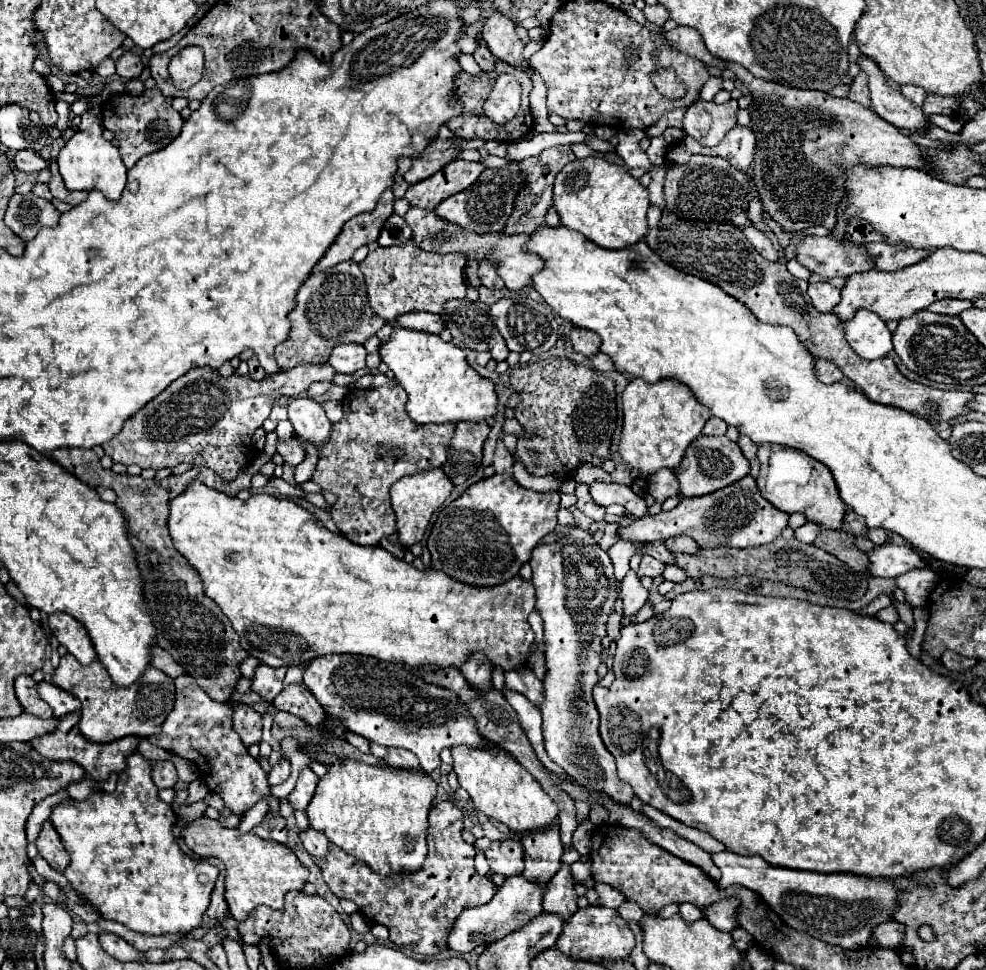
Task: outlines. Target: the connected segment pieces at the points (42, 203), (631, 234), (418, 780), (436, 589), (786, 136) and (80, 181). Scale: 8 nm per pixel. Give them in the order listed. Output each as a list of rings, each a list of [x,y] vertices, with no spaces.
[[[35,193],[13,195],[5,213],[5,225],[21,239],[31,241],[39,229],[53,227],[59,221],[59,211]]]
[[[599,157],[567,163],[555,177],[553,201],[561,223],[579,231],[599,247],[623,249],[641,241],[647,233],[647,209],[651,205],[647,189],[633,179],[627,169],[611,165]]]
[[[341,759],[333,763],[325,777],[319,779],[317,791],[305,809],[313,829],[321,831],[333,845],[341,847],[345,853],[367,863],[375,873],[383,877],[411,877],[421,869],[427,855],[425,833],[427,815],[431,801],[435,797],[435,781],[427,773],[413,773],[395,767],[373,767],[353,759]]]
[[[195,481],[193,485],[189,485],[189,489],[185,489],[185,493],[181,493],[181,497],[175,497],[171,501],[169,535],[173,539],[175,549],[181,551],[181,555],[199,571],[203,587],[205,587],[205,595],[211,597],[233,623],[235,631],[241,637],[241,647],[249,651],[249,655],[257,657],[261,663],[269,667],[297,665],[297,663],[305,663],[305,661],[311,661],[313,657],[327,655],[327,653],[355,653],[355,655],[367,655],[367,657],[375,657],[375,659],[395,663],[395,665],[405,665],[409,669],[425,667],[425,669],[443,673],[449,667],[459,669],[475,651],[481,651],[495,667],[501,667],[507,673],[513,669],[521,669],[525,665],[525,657],[533,645],[533,631],[527,623],[529,613],[535,609],[535,585],[531,579],[523,579],[521,575],[517,575],[511,581],[505,581],[493,587],[477,587],[469,583],[461,585],[461,581],[455,581],[447,573],[441,573],[433,567],[425,567],[423,571],[417,569],[415,565],[405,563],[403,559],[397,559],[381,545],[365,547],[365,545],[357,545],[349,541],[345,535],[331,533],[311,511],[303,509],[301,505],[289,499],[279,499],[269,493],[257,493],[257,495],[251,495],[247,501],[241,501],[237,497],[229,497],[221,491],[209,489],[207,485],[201,485],[199,481]]]
[[[723,61],[723,67],[733,71],[735,77],[751,91],[751,131],[757,137],[755,161],[753,161],[753,187],[757,191],[757,199],[763,205],[763,211],[769,213],[773,221],[777,221],[785,231],[795,233],[807,227],[823,225],[833,229],[835,209],[839,201],[845,197],[845,177],[847,171],[855,165],[891,165],[891,167],[919,167],[927,171],[923,151],[915,145],[907,135],[903,135],[897,127],[889,125],[885,119],[877,117],[873,109],[867,109],[851,99],[839,99],[821,91],[807,91],[785,87],[773,81],[757,79],[745,67]]]
[[[95,105],[81,115],[81,123],[79,123],[75,135],[59,151],[59,157],[57,157],[59,173],[61,173],[65,187],[69,191],[93,191],[93,189],[97,189],[107,199],[119,201],[123,187],[125,187],[125,181],[127,181],[127,169],[121,161],[119,149],[111,141],[103,139],[101,133],[103,133],[102,108]]]

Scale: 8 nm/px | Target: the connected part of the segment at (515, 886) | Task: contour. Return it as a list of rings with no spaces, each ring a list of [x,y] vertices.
[[[521,875],[507,877],[507,881],[499,887],[497,895],[489,903],[481,907],[465,909],[465,913],[457,917],[457,921],[453,923],[447,935],[447,947],[457,953],[465,953],[465,951],[473,951],[477,945],[497,941],[505,937],[505,933],[519,929],[521,925],[525,925],[525,921],[539,915],[543,911],[541,901],[543,901],[543,889],[537,889],[537,885],[529,885],[529,881],[525,881],[525,877]]]

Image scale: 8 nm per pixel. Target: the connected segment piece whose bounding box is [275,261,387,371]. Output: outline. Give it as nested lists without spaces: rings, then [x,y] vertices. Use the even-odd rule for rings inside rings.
[[[355,261],[339,263],[323,273],[311,273],[297,291],[295,301],[295,309],[287,315],[291,333],[275,347],[275,361],[281,371],[293,369],[301,363],[325,363],[337,343],[365,343],[387,323],[369,307],[363,273]]]

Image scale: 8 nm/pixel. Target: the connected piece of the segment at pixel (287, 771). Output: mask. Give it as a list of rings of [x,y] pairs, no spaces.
[[[279,759],[279,763],[277,763],[277,765],[271,769],[271,773],[269,773],[269,783],[271,783],[271,785],[281,785],[283,781],[289,779],[289,775],[291,775],[291,765],[289,765],[289,761]]]

